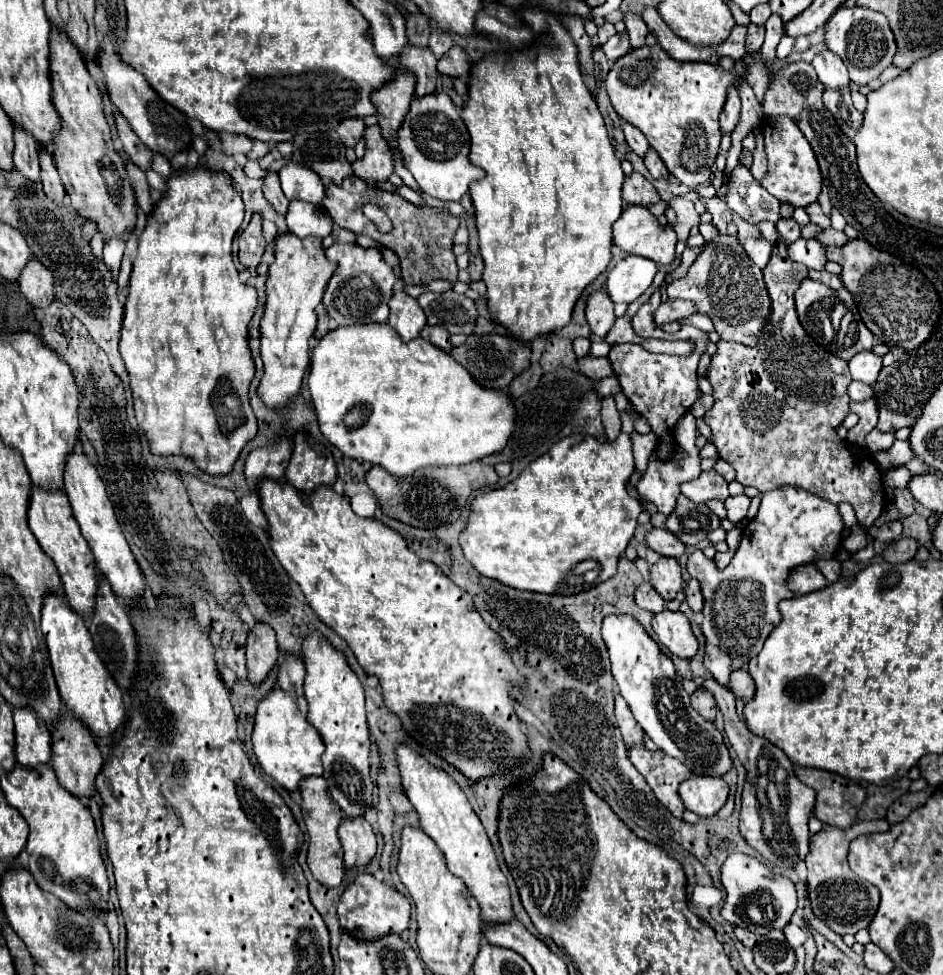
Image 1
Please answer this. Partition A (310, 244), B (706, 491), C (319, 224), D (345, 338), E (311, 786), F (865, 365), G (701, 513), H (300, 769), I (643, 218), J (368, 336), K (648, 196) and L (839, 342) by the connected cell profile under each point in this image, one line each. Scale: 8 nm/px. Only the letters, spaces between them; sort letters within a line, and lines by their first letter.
A
B
C
D J
E
F
G
H
I
K
L

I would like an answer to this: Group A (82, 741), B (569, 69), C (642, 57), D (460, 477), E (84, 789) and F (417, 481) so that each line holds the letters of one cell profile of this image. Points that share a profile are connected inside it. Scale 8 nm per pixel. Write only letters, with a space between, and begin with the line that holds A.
A E
B
C
D F

